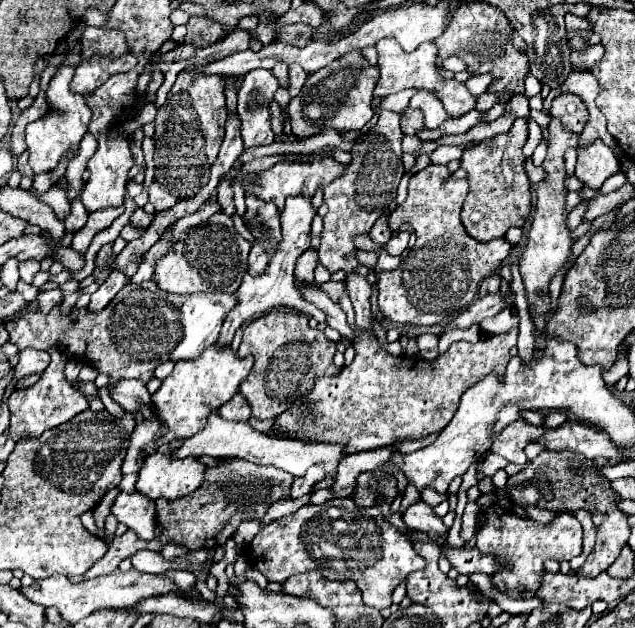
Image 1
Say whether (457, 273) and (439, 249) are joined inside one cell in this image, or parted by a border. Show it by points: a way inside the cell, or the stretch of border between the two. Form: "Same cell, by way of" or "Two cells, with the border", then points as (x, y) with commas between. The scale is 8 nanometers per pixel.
Same cell, by way of (448, 263)

